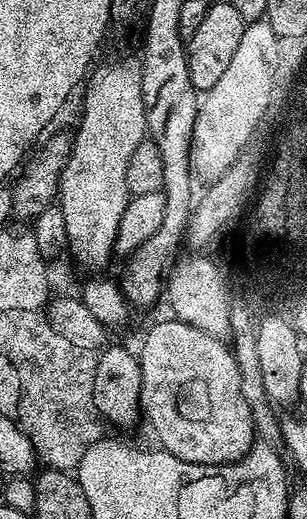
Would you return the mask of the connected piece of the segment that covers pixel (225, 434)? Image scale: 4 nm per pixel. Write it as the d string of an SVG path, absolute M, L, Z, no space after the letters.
M169 318L145 334L144 345L138 349L138 359L141 368L140 406L146 420L148 416L152 423L163 451L195 464L232 464L250 451L257 439L256 427L252 425L250 406L246 398L242 398L238 362L223 339L216 339L182 320Z

